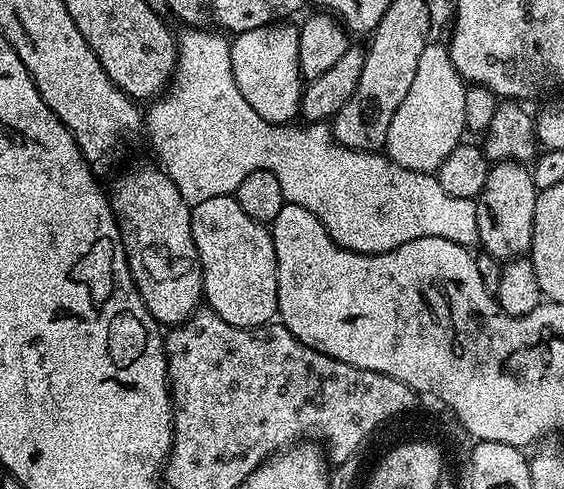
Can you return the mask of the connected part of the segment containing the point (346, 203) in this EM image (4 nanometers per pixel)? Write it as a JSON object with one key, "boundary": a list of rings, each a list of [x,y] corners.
{"boundary":[[[184,25],[179,29],[181,31],[175,32],[176,70],[172,72],[171,80],[163,94],[151,100],[152,108],[146,111],[146,131],[148,127],[148,139],[152,142],[157,157],[160,158],[159,166],[174,181],[174,185],[178,185],[178,193],[182,193],[182,197],[187,201],[189,207],[197,207],[199,203],[210,201],[210,197],[215,195],[232,195],[248,174],[255,171],[272,171],[274,177],[278,179],[278,185],[281,186],[284,202],[302,205],[302,209],[310,209],[310,213],[314,213],[314,217],[318,217],[318,221],[322,221],[326,233],[330,233],[334,242],[348,251],[357,251],[363,255],[377,255],[406,245],[410,241],[418,241],[422,237],[442,237],[446,241],[454,241],[466,248],[471,248],[477,242],[478,209],[476,208],[476,199],[450,197],[450,193],[446,193],[446,189],[442,189],[442,185],[438,185],[435,174],[403,168],[402,165],[396,164],[380,151],[356,151],[352,147],[343,147],[332,136],[331,126],[327,122],[305,122],[304,127],[296,127],[297,125],[277,125],[258,117],[258,113],[254,113],[254,109],[250,109],[250,101],[246,101],[246,97],[242,97],[242,89],[238,89],[238,85],[234,81],[231,42],[227,38],[224,40],[223,34],[220,36],[215,35],[212,31],[203,31],[205,28],[200,25]]]}

